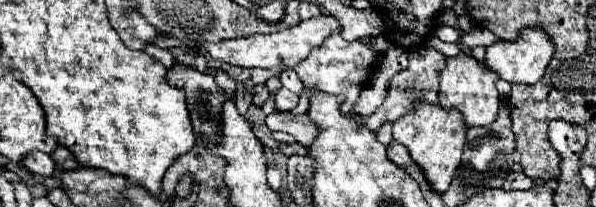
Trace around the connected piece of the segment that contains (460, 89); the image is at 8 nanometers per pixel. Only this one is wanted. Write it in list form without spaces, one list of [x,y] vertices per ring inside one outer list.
[[[466,54],[448,58],[446,68],[440,74],[440,94],[438,94],[440,104],[444,104],[446,110],[456,108],[458,112],[462,112],[464,124],[468,128],[492,124],[498,118],[498,106],[500,106],[496,80],[498,80],[498,76],[494,76],[494,72],[490,68],[486,68],[484,64],[480,64],[478,60],[474,60]]]

